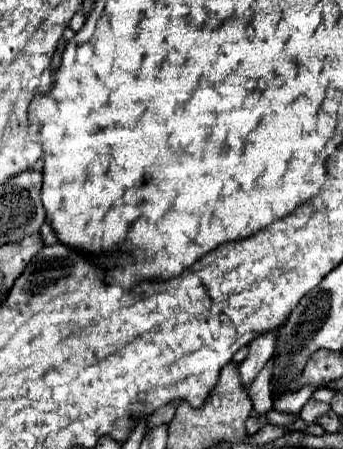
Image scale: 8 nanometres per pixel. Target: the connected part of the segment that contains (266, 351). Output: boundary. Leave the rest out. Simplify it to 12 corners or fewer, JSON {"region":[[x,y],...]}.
{"region":[[277,329],[259,333],[241,361],[241,381],[249,385],[275,353]]}

